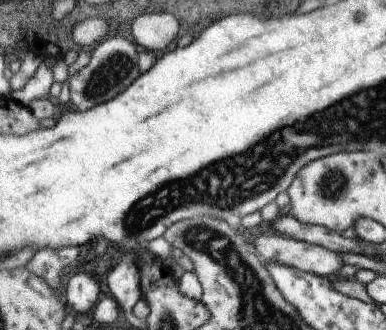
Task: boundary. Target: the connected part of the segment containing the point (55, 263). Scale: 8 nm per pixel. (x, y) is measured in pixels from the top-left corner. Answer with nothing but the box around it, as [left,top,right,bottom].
[27,246,82,290]

